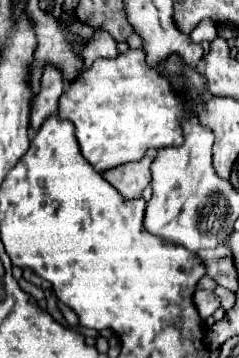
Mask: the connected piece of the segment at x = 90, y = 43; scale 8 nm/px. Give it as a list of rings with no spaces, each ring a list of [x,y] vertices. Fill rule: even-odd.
[[[93,28],[93,36],[89,40],[85,40],[85,46],[79,50],[79,54],[85,60],[85,68],[89,68],[97,58],[113,58],[117,48],[117,44],[113,44],[115,40],[105,34],[105,28]]]

